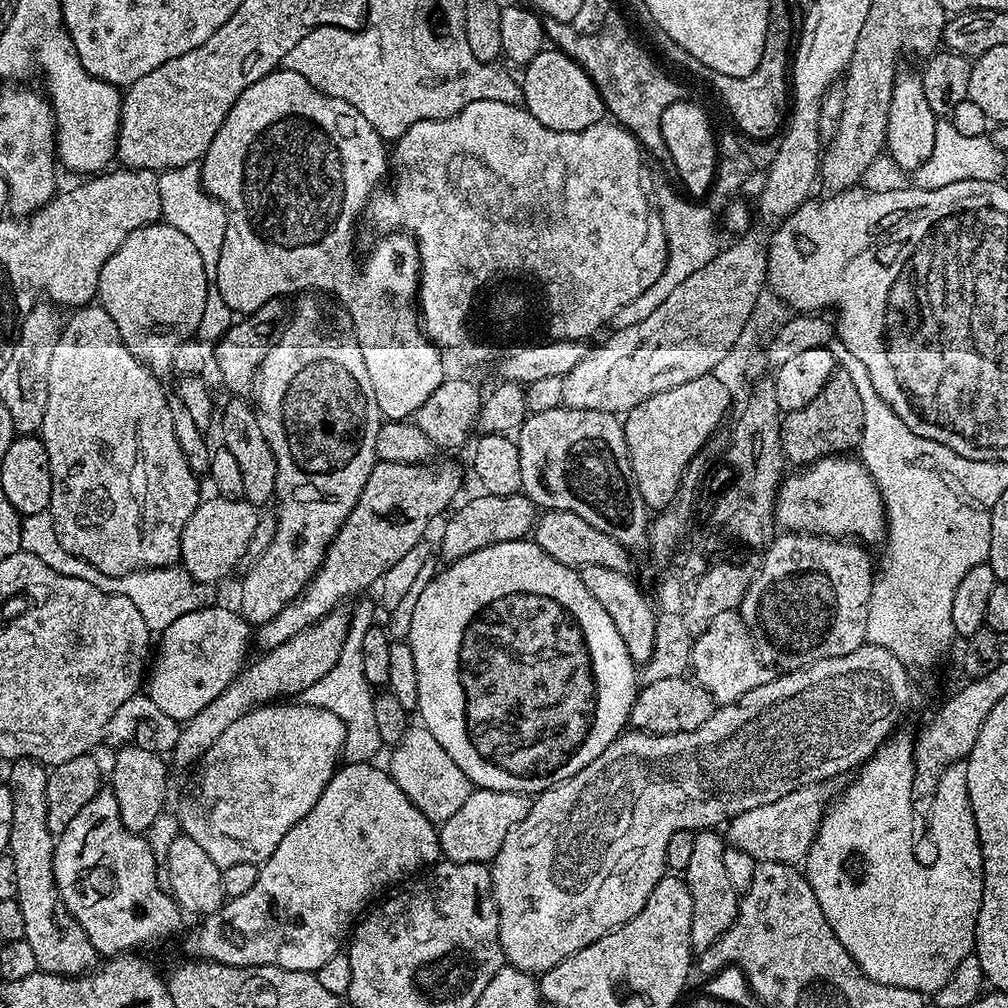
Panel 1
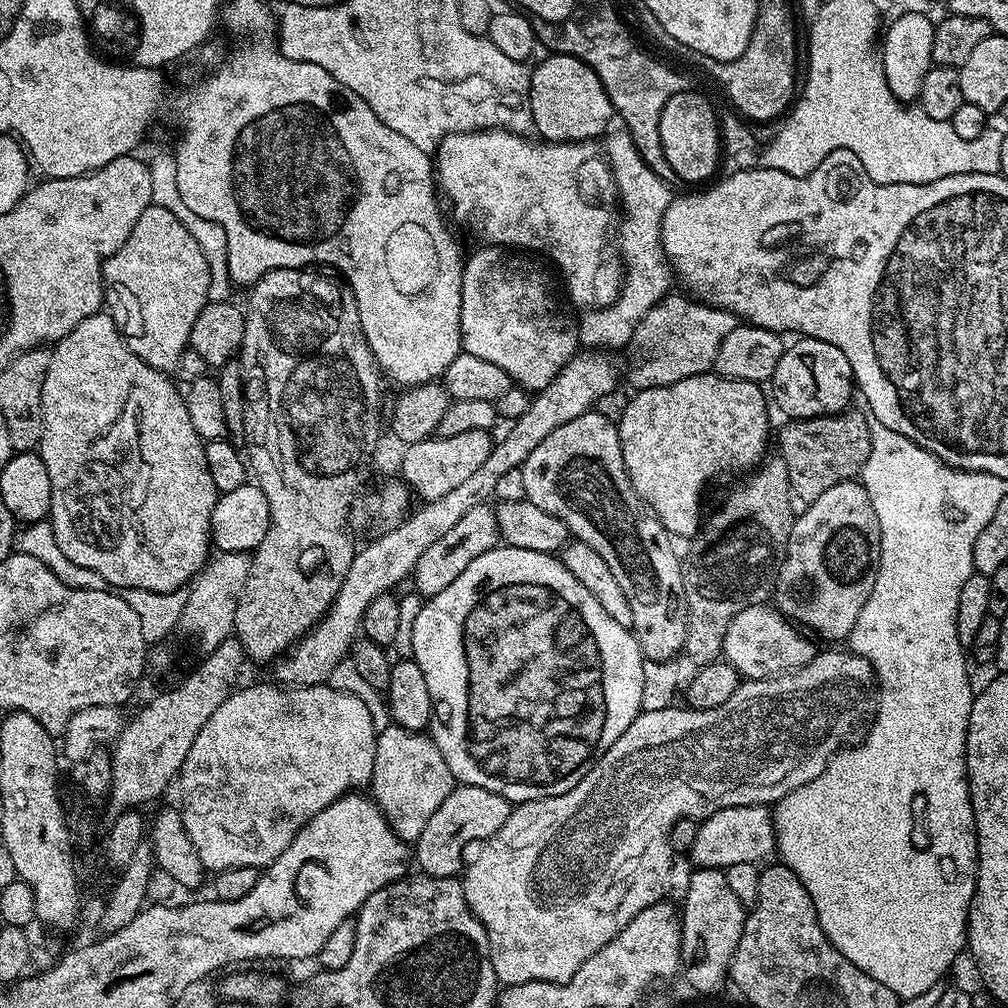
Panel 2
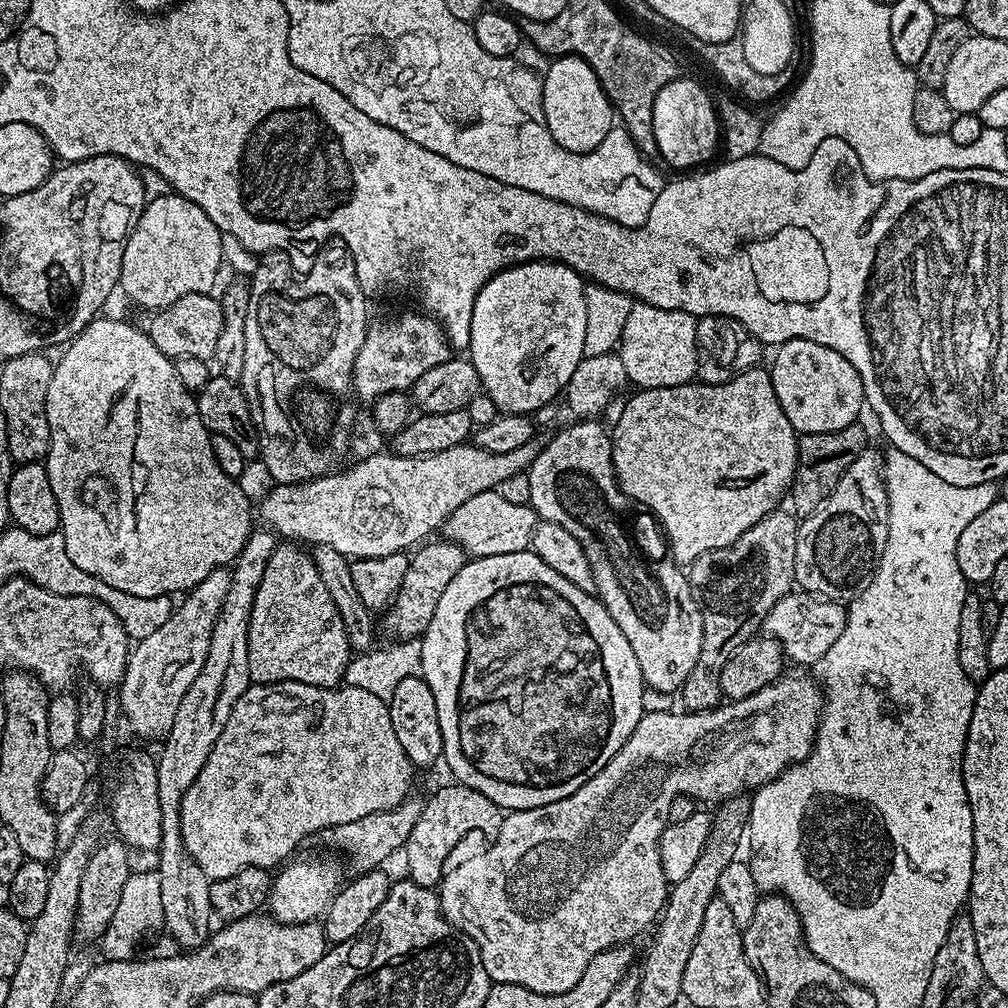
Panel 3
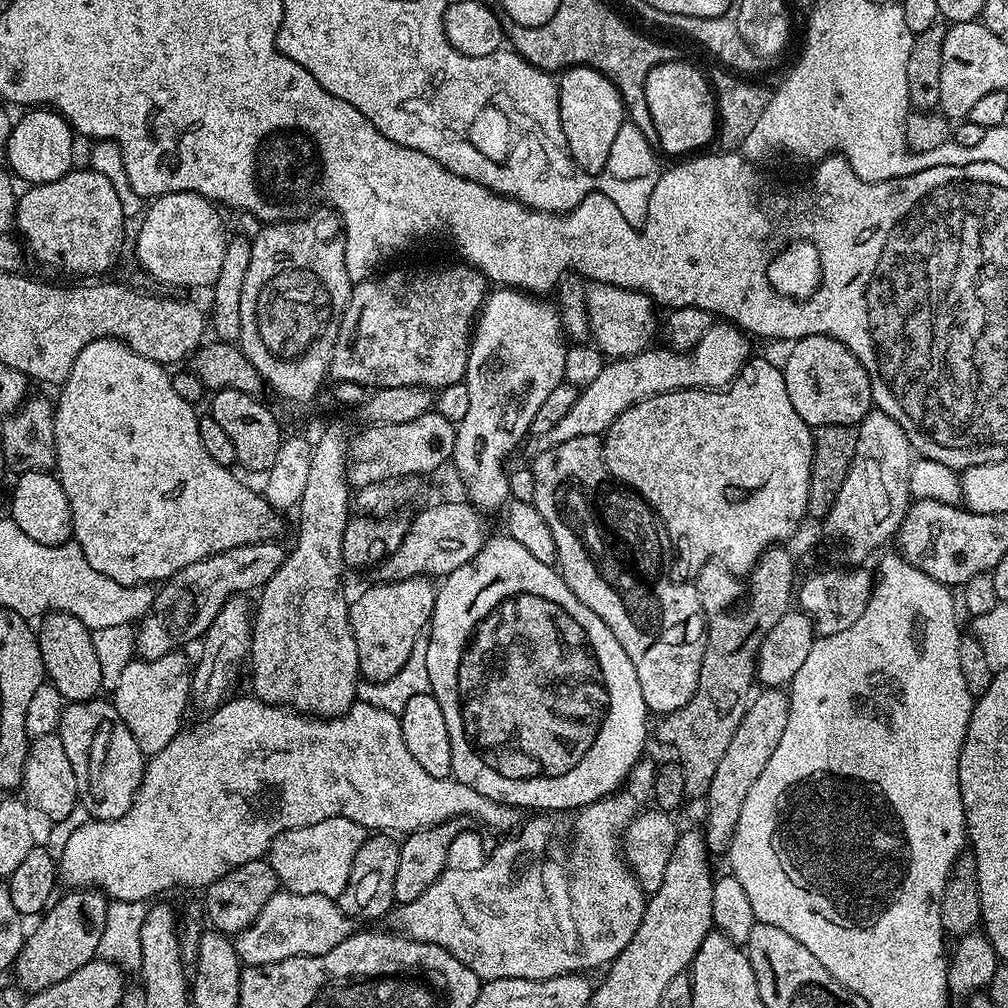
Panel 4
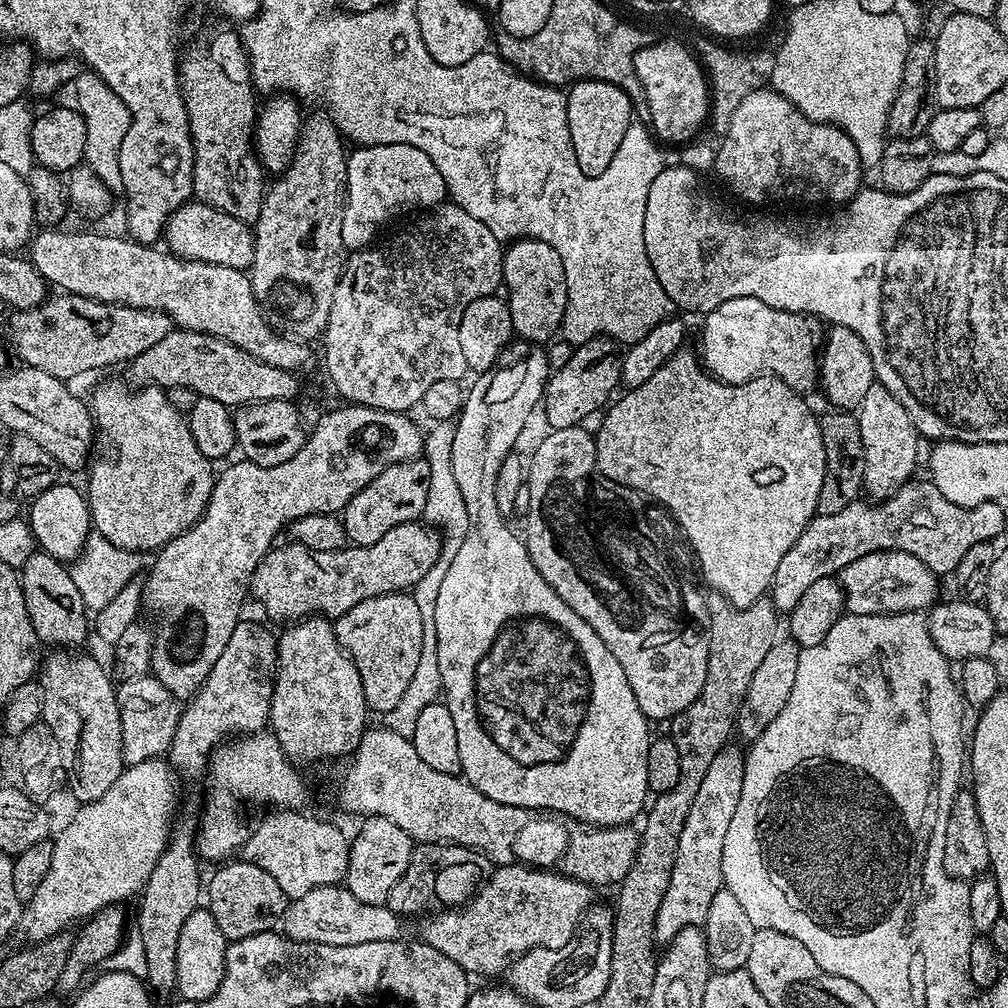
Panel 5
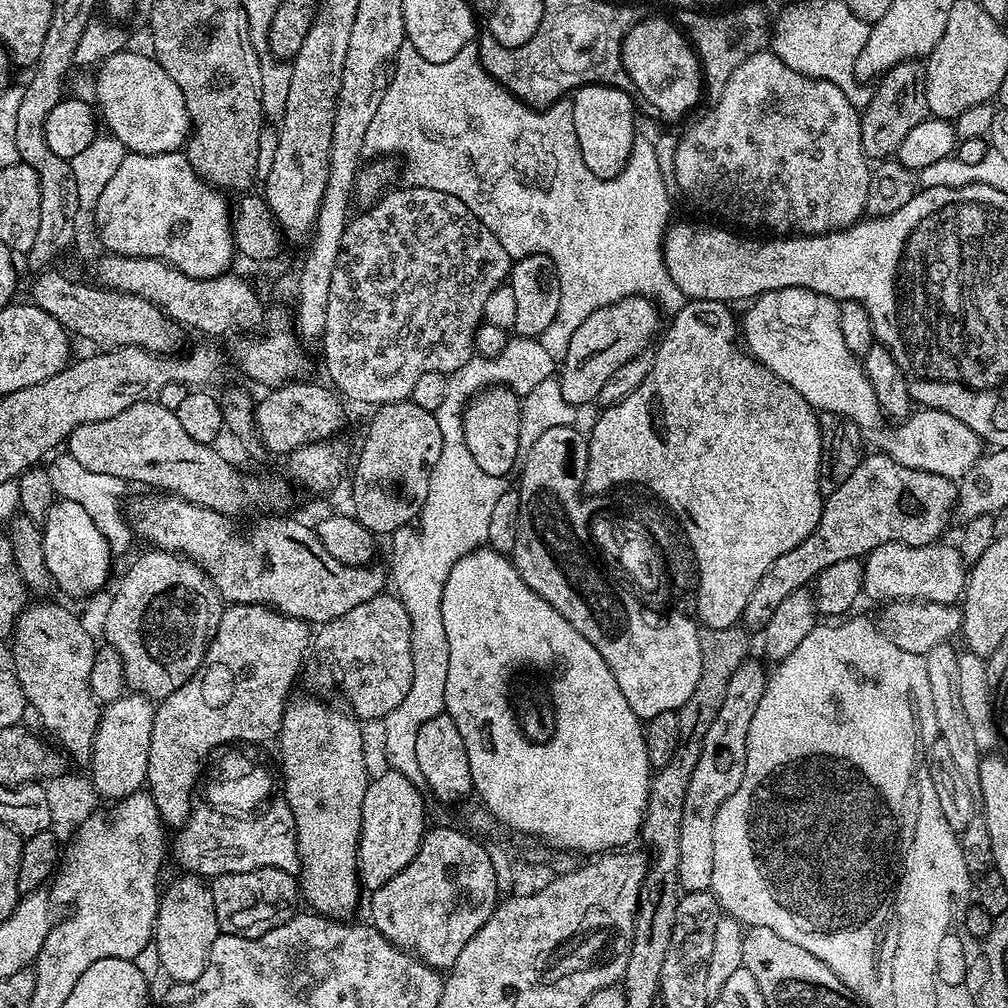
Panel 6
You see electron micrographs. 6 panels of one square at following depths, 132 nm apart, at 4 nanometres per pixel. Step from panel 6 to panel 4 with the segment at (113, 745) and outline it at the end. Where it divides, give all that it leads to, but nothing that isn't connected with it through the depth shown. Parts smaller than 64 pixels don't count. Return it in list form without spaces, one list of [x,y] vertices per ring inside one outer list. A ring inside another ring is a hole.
[[[177,650],[153,660],[132,659],[110,696],[111,703],[116,705],[116,713],[132,732],[133,738],[141,742],[152,740],[153,749],[163,748],[181,732],[180,719],[190,708],[190,660],[188,664],[184,654]]]

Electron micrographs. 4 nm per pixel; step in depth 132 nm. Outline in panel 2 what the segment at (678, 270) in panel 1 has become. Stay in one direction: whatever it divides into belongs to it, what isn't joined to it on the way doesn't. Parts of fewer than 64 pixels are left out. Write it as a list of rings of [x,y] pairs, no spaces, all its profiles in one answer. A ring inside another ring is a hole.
[[[623,130],[609,131],[606,136],[607,140],[608,165],[612,167],[612,176],[616,180],[616,191],[622,201],[622,212],[624,208],[624,221],[621,224],[619,221],[618,232],[620,228],[620,252],[624,255],[624,268],[628,273],[623,273],[620,296],[613,304],[608,308],[589,308],[583,313],[584,324],[582,320],[582,328],[583,331],[584,328],[588,331],[588,336],[592,340],[612,340],[615,336],[620,335],[624,335],[624,338],[631,337],[639,320],[670,292],[673,287],[671,286],[672,280],[674,284],[671,263],[664,254],[664,247],[660,244],[662,218],[674,198],[674,193],[671,188],[666,186],[666,182],[662,182],[662,178],[658,178],[658,174],[654,174],[654,170],[650,170],[650,166],[646,166],[646,162],[642,162],[642,154],[638,154],[628,132]]]

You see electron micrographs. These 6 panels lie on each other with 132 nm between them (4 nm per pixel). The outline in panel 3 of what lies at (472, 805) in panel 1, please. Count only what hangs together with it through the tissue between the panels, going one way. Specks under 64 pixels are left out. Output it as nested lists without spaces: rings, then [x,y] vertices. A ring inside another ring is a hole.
[[[449,782],[445,788],[440,788],[424,806],[424,812],[414,822],[414,830],[410,830],[410,838],[403,846],[402,857],[408,867],[407,879],[412,880],[418,886],[426,886],[435,889],[440,879],[444,877],[444,869],[449,863],[448,855],[460,844],[460,839],[467,832],[481,832],[485,838],[491,838],[498,834],[502,826],[505,809],[500,808],[486,794],[474,790],[465,784]]]

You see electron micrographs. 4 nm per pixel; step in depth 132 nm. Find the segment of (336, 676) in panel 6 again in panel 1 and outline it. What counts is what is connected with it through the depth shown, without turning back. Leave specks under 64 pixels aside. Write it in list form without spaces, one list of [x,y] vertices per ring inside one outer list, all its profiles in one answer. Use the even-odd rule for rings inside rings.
[[[479,494],[468,500],[448,520],[444,533],[438,542],[438,552],[451,562],[458,558],[466,558],[466,554],[474,554],[474,550],[482,550],[486,546],[494,546],[498,542],[523,540],[535,529],[538,519],[538,505],[523,494],[510,497],[496,497]]]

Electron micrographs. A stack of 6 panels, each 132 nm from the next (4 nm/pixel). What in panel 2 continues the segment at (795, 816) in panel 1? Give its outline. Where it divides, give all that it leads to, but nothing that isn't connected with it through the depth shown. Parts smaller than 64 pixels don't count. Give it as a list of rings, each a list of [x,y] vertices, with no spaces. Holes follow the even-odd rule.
[[[765,805],[730,806],[726,810],[718,810],[705,820],[699,821],[698,838],[694,838],[694,846],[690,859],[696,868],[726,869],[738,866],[738,862],[750,862],[759,865],[760,860],[767,861],[768,855],[776,852],[776,826],[774,816]]]

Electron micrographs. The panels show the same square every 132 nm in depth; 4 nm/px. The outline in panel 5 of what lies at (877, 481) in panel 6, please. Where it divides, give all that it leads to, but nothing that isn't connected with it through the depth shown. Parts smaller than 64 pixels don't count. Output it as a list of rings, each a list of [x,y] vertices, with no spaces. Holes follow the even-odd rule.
[[[931,482],[903,484],[892,496],[879,502],[857,502],[838,510],[838,514],[815,515],[802,530],[798,542],[786,550],[778,570],[774,570],[770,603],[777,613],[790,614],[798,598],[818,578],[836,576],[843,568],[871,552],[914,554],[931,572],[955,573],[966,550],[978,542],[992,542],[1004,528],[1004,512],[995,500],[977,508],[954,506]]]

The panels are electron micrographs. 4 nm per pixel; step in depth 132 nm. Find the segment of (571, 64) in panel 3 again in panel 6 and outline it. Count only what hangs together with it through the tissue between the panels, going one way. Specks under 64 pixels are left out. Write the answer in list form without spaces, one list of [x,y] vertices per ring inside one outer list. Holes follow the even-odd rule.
[[[584,84],[571,93],[570,99],[574,110],[574,134],[578,134],[582,162],[586,162],[590,174],[603,180],[613,180],[628,164],[638,138],[633,97],[608,84]]]

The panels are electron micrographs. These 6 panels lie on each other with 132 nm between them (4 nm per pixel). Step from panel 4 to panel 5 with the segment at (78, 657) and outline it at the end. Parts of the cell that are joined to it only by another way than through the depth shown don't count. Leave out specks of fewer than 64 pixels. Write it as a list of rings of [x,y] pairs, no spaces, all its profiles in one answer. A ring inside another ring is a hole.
[[[35,550],[18,571],[22,594],[26,598],[26,614],[30,614],[34,634],[40,639],[41,645],[59,646],[64,650],[83,645],[90,636],[90,616],[65,561],[55,560],[50,554]]]

